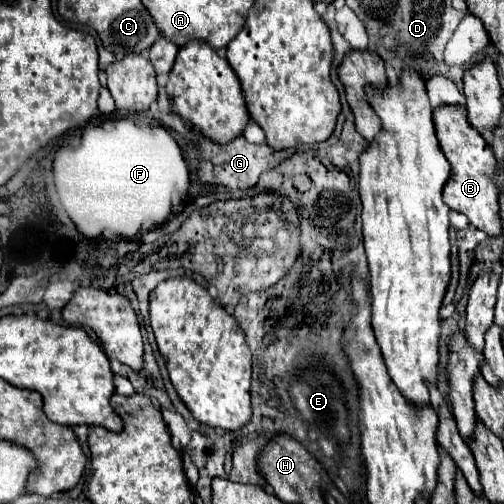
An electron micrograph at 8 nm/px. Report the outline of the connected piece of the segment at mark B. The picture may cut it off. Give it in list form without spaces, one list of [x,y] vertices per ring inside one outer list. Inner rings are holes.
[[[440,105],[434,109],[434,125],[436,125],[436,135],[442,147],[442,153],[450,161],[450,177],[448,183],[444,185],[444,203],[458,213],[464,213],[470,221],[472,227],[486,231],[490,237],[500,235],[502,223],[498,217],[498,191],[492,181],[494,169],[496,169],[496,159],[490,149],[490,145],[482,139],[482,135],[470,127],[468,117],[466,117],[466,107],[464,105]]]

